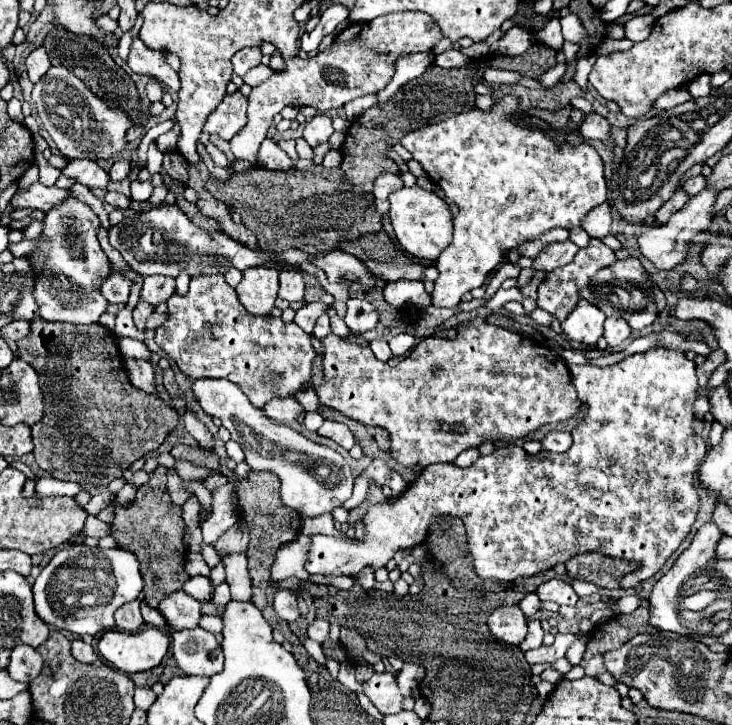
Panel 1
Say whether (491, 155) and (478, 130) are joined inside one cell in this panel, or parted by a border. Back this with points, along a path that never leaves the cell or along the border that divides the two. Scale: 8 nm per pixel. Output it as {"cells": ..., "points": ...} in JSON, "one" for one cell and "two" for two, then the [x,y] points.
{"cells":"one","points":[[494,152]]}

